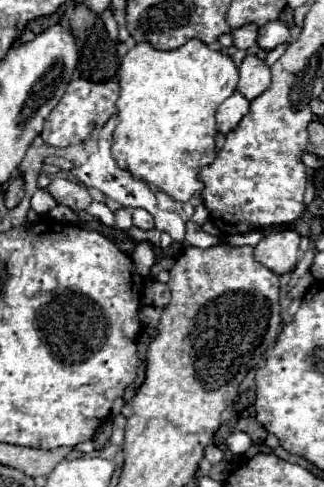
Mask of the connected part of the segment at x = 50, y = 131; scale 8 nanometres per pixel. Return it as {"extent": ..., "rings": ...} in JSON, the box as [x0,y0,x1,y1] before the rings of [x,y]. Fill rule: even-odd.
{"extent":[41,75,119,147],"rings":[[[117,75],[113,79],[109,79],[109,83],[73,79],[67,85],[67,91],[61,97],[61,101],[55,105],[55,109],[45,119],[45,127],[41,131],[43,141],[53,147],[69,147],[69,145],[77,145],[77,143],[89,139],[93,129],[101,129],[117,113],[117,107],[115,107],[117,97],[119,97]]]}

